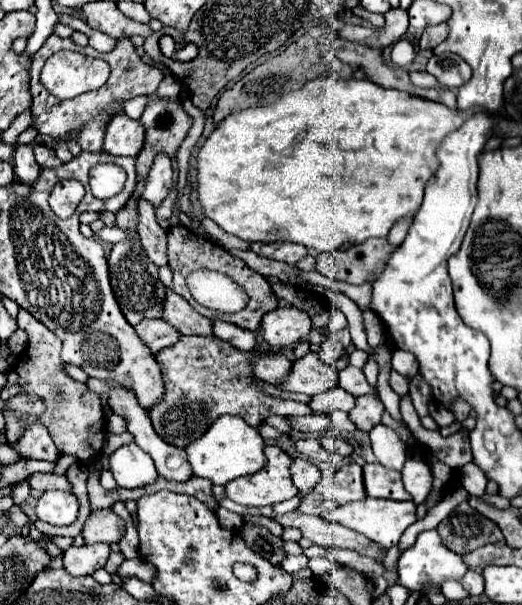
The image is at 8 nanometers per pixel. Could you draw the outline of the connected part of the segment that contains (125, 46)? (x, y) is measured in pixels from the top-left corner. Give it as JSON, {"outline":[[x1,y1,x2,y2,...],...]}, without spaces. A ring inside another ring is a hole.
{"outline":[[51,35,45,45,33,55,33,63,31,63,31,93,33,93,33,125,37,127,37,131,41,135,49,135,49,137,69,137,69,135,77,135,77,142,81,147,81,151,103,151,103,139,105,139,105,127,111,121,111,117,123,113,123,105,125,101,139,97,139,95,151,95,157,91,159,83,161,83,163,75,159,73,159,69,149,67,145,63,141,63,139,55,135,53,133,43,125,37,119,39,117,47,111,53,99,53,93,47,79,47,75,45,71,39,61,39,57,35],[61,49,71,49,78,51,84,55,93,55,97,59,103,59,109,63,111,67,111,75,107,79,107,83,93,91,93,93,83,93,75,99,67,99,67,101,59,101,55,95,51,95,49,91,45,91,39,75,41,69,45,65,45,61,49,59,49,55,61,51]]}

